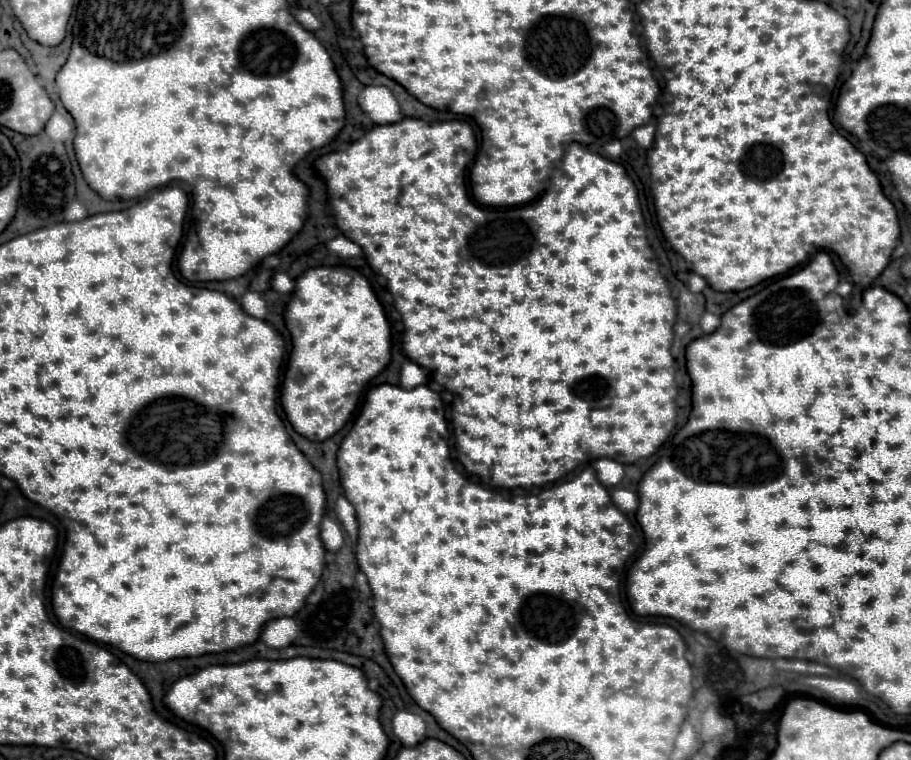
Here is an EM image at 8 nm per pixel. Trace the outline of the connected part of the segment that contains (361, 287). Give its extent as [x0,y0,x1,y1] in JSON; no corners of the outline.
[281,266,391,442]

